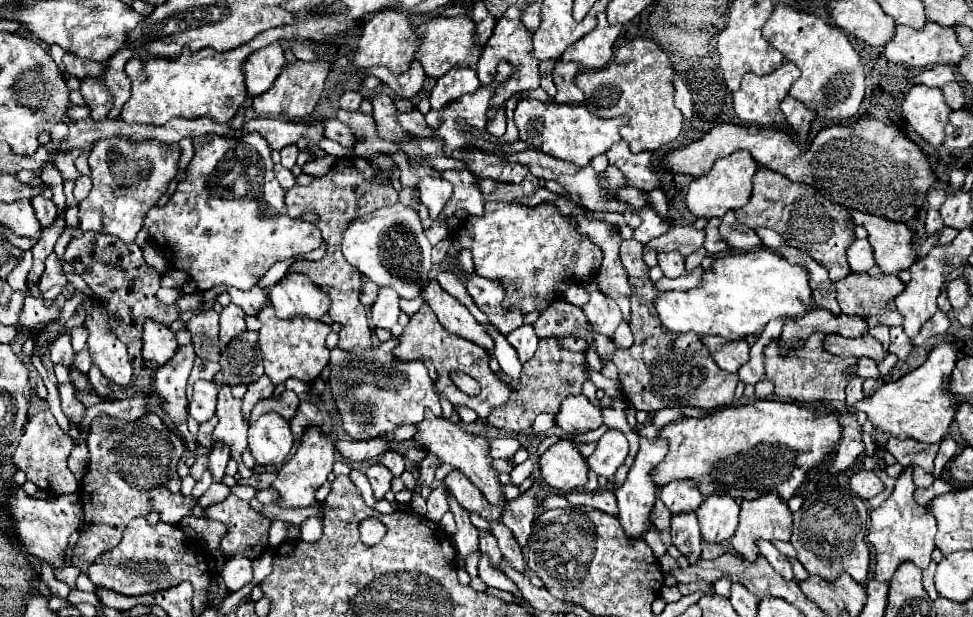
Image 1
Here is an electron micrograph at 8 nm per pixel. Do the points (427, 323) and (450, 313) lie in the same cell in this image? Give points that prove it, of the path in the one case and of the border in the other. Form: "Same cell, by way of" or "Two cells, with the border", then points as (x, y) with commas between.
Two cells, with the border (425, 305), (431, 307), (431, 310), (438, 318), (439, 324), (442, 324), (442, 327), (448, 333), (459, 335), (476, 344)

